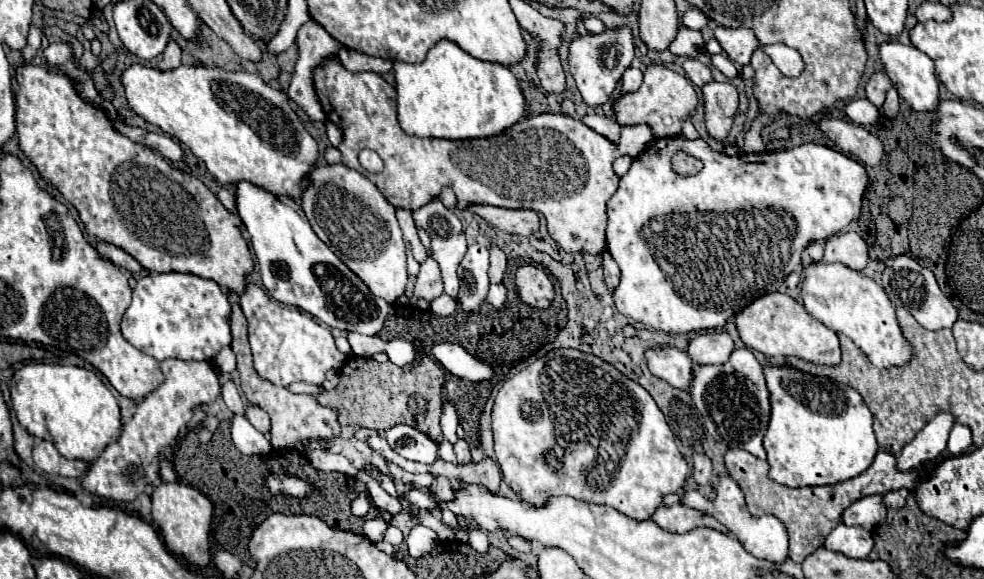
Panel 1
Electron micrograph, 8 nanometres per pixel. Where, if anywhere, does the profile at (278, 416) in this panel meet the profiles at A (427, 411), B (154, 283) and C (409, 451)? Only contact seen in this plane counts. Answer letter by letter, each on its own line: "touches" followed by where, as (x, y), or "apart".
A: touches (331, 407)
B: touches (230, 326)
C: apart

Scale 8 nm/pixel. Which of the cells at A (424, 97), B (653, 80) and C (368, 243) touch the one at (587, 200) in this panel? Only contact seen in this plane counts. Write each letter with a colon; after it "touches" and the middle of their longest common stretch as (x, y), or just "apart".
A: touches (440, 137)
B: touches (642, 124)
C: touches (371, 181)

